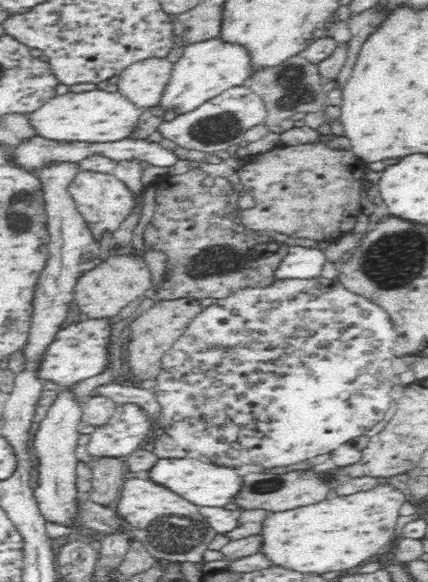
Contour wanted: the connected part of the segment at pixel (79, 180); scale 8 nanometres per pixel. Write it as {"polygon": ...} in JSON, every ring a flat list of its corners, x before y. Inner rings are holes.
{"polygon":[[81,170,71,182,70,192,75,200,78,213,91,227,91,231,115,231,134,206,133,193,126,182,119,180,113,173,95,173]]}

